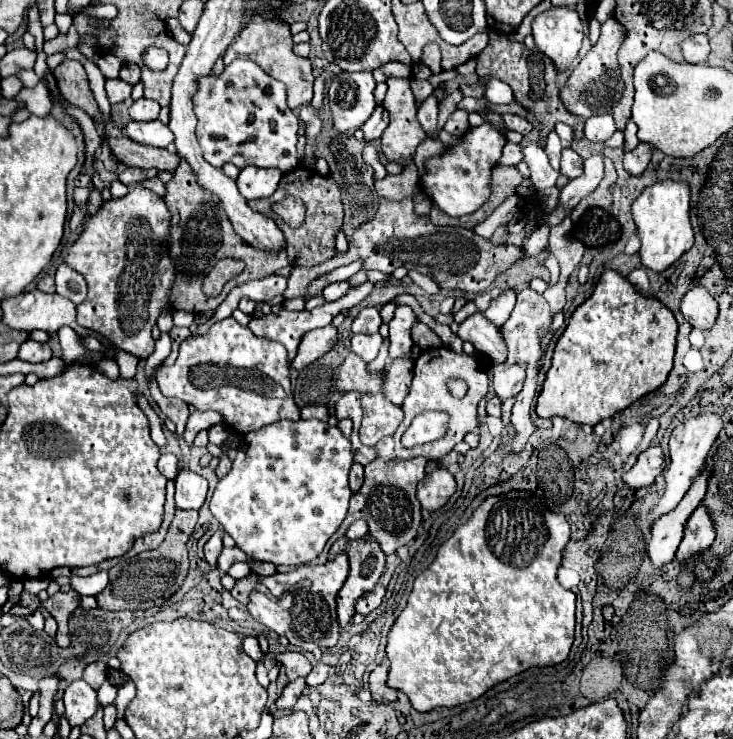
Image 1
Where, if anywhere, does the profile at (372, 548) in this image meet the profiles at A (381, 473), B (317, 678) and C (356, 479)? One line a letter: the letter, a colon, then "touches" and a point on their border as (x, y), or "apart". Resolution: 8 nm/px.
A: touches (377, 541)
B: apart
C: apart

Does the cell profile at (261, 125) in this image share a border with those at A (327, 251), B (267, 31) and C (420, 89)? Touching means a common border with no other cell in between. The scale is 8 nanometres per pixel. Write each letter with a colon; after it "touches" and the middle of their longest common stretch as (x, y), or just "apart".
A: touches (292, 169)
B: touches (266, 74)
C: apart

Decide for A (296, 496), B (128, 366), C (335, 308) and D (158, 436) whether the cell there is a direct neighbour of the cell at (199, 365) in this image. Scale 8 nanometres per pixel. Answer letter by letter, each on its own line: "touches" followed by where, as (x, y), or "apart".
A: touches (269, 424)
B: apart
C: touches (270, 340)
D: apart

